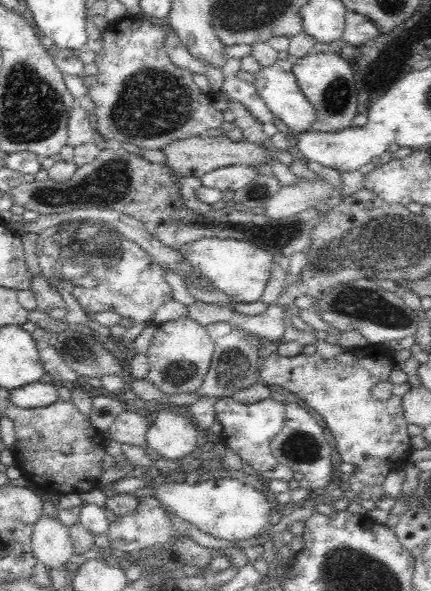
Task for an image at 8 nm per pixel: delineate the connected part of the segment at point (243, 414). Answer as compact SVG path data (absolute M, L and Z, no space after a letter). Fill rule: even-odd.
M230 396L221 398L215 405L217 426L221 426L218 434L224 445L231 447L245 463L249 463L257 471L257 476L264 480L279 479L289 483L293 480L293 471L287 465L279 463L272 454L270 443L285 427L287 417L284 413L284 402L275 399L265 399L251 405L243 405Z

